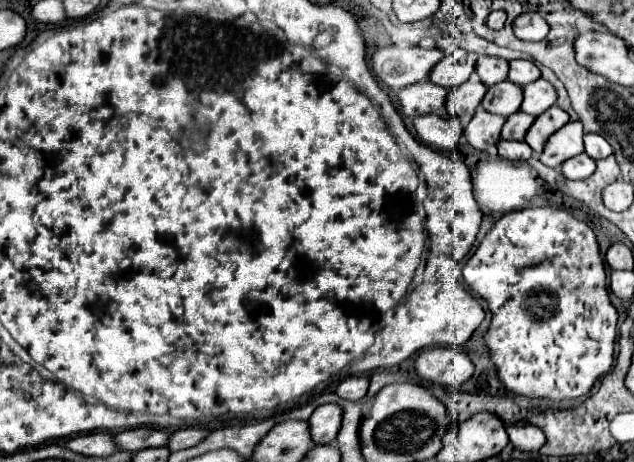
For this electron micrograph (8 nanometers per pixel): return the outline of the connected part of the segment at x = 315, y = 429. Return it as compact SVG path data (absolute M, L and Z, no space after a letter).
M320 405L312 417L308 419L310 437L314 445L330 445L336 441L336 433L340 431L340 407L338 405Z

